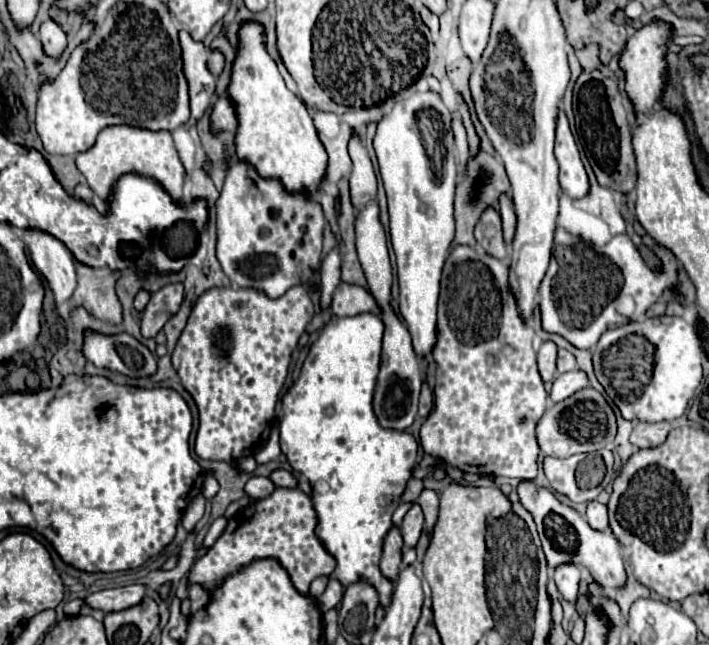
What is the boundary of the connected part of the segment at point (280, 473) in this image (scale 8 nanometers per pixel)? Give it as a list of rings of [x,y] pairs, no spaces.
[[[273,470],[273,472],[269,474],[269,480],[271,480],[275,486],[283,486],[283,488],[295,488],[295,486],[297,486],[295,478],[293,478],[291,472],[287,472],[287,470]]]

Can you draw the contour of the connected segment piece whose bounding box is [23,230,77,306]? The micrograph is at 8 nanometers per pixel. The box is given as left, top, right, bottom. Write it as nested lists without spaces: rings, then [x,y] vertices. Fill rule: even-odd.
[[[25,230],[23,240],[29,248],[35,268],[49,282],[49,288],[55,294],[55,304],[65,304],[77,286],[75,260],[71,252],[57,238],[39,230]]]

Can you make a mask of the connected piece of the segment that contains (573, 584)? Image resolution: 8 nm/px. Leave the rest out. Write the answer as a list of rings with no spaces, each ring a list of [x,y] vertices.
[[[557,566],[555,568],[557,590],[571,604],[575,604],[579,598],[579,582],[581,582],[581,572],[577,566]]]

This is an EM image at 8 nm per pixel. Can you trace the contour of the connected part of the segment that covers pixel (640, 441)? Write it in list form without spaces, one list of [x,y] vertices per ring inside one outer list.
[[[637,422],[631,434],[631,444],[637,448],[655,448],[661,446],[669,434],[671,426],[669,422],[657,422],[657,424],[647,424],[647,422]]]

